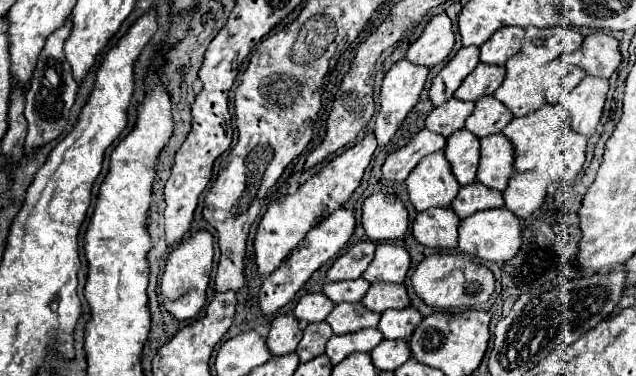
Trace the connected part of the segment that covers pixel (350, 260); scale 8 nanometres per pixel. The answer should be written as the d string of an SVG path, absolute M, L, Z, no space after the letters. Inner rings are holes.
M358 242L352 248L348 248L346 254L342 254L340 258L336 258L336 262L332 264L332 268L328 270L326 278L330 282L336 280L356 280L364 274L364 270L368 268L368 264L374 258L374 242Z

